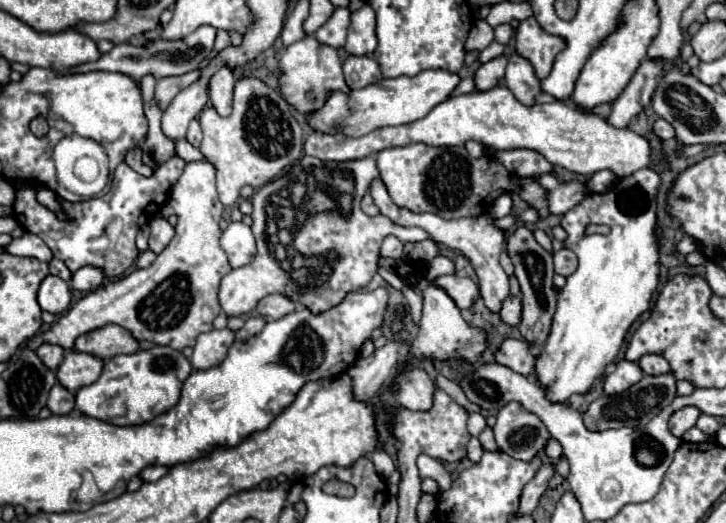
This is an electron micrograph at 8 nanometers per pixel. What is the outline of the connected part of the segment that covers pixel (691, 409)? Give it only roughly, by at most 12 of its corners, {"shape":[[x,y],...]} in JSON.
{"shape":[[695,406],[677,410],[669,428],[675,436],[683,436],[695,426],[701,410]]}

